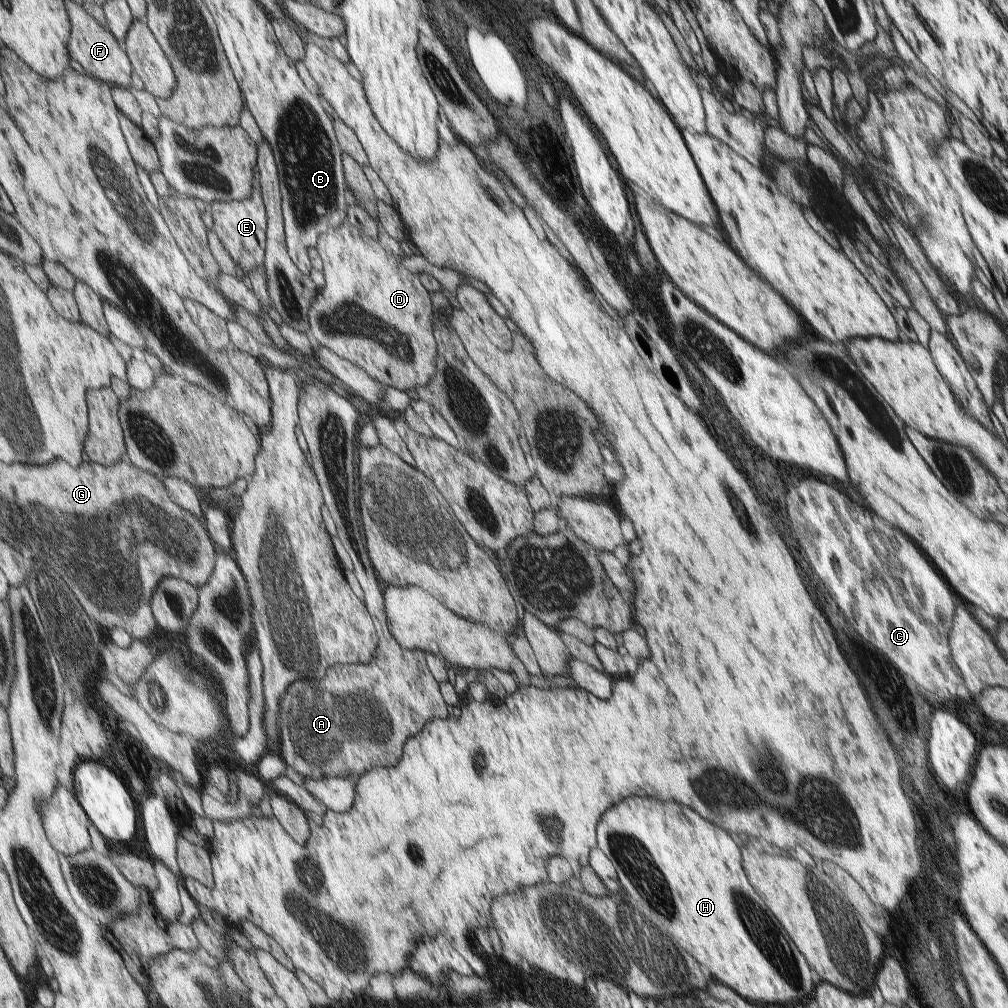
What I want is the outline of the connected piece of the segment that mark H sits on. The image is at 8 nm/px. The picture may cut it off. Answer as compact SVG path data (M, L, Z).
M626 798L612 806L602 820L596 829L598 847L616 868L624 890L633 898L633 907L656 922L676 946L706 966L713 980L730 986L748 1002L761 1005L792 1005L786 1000L804 998L812 992L812 972L802 951L750 884L743 868L742 848L722 828L710 824L688 806L650 798Z

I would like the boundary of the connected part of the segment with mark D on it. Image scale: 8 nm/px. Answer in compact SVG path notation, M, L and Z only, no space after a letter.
M347 222L334 231L322 234L317 248L325 263L327 286L320 290L310 310L308 334L318 344L346 356L371 378L387 387L406 392L424 387L436 374L436 344L432 338L433 322L430 322L435 311L432 310L430 294L420 284L418 276L404 268L392 253L386 252L378 240Z

